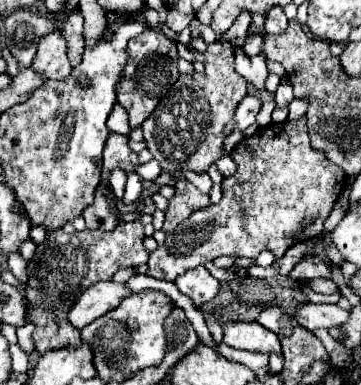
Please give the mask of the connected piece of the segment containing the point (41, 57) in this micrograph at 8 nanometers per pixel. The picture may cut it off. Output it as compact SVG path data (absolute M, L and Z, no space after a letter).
M54 31L42 39L38 45L38 55L34 57L32 69L42 77L42 79L66 79L72 71L68 55L66 55L66 39Z

